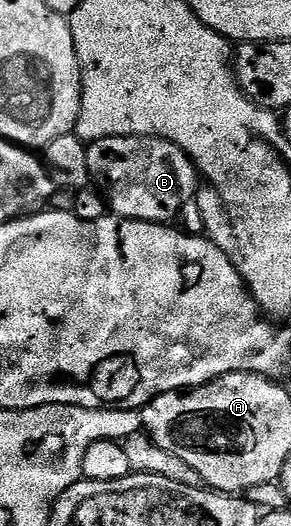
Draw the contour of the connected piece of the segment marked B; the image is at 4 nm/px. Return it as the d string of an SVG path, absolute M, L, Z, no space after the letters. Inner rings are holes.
M131 134L103 138L91 143L88 146L88 177L104 193L104 197L108 200L109 211L115 217L125 220L171 223L179 219L180 209L193 201L198 194L196 163L190 160L186 152L182 152L182 148L164 138L139 138Z

